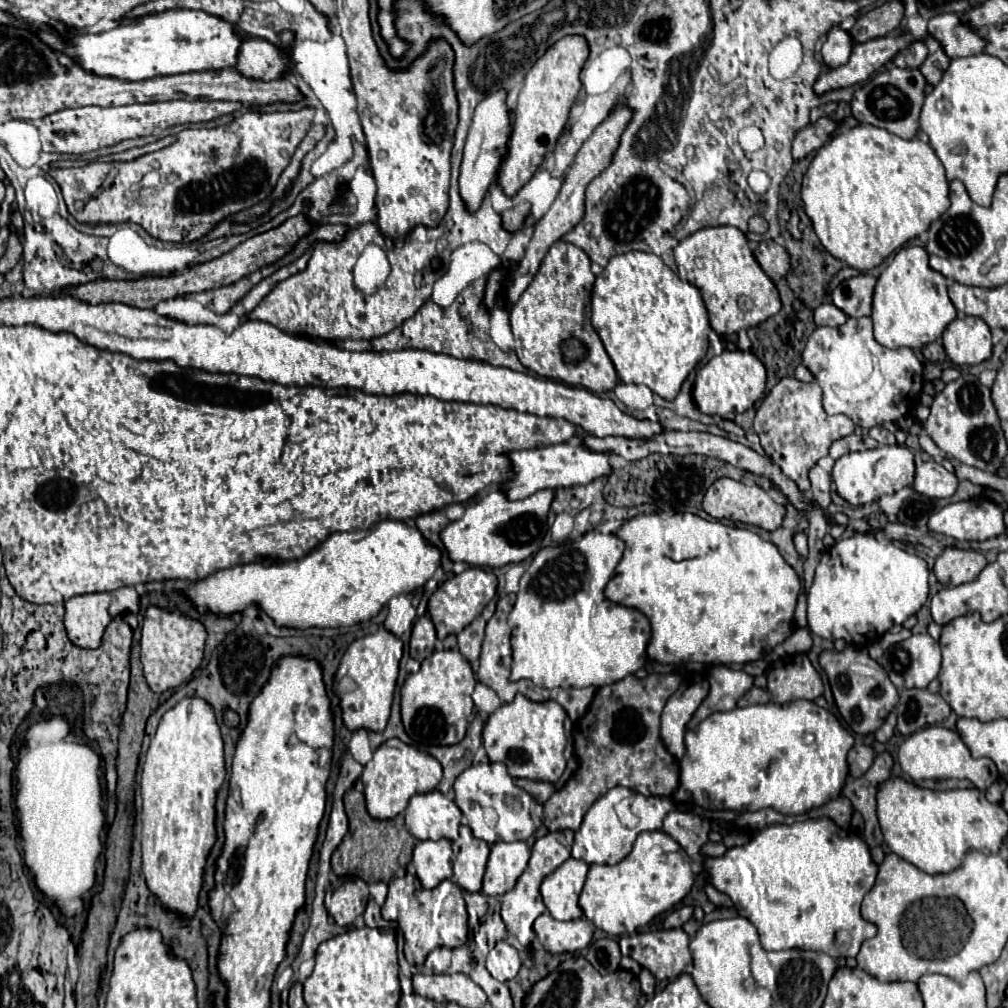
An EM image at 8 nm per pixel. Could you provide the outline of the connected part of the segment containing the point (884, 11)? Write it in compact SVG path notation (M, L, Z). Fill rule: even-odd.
M891 1L881 7L875 7L869 13L857 17L857 21L849 33L855 43L863 43L863 41L871 41L871 39L889 35L899 27L899 23L903 19L903 11L905 9L903 9L901 1Z

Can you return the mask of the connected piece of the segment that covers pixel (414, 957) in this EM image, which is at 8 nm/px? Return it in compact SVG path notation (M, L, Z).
M405 875L389 883L389 895L381 907L383 919L397 921L405 935L404 955L412 965L423 965L425 957L437 947L459 947L467 941L467 909L461 887L453 881L443 881L435 889L419 889L421 883L415 875Z

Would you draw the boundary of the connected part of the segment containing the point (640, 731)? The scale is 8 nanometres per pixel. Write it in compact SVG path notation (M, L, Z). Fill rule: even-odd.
M653 673L645 679L629 675L619 683L597 689L587 713L575 723L573 743L579 765L569 781L543 805L543 823L549 831L577 831L583 815L597 797L617 785L647 797L667 797L675 793L675 787L679 785L679 765L661 743L659 719L667 699L677 691L679 683L681 677L677 673Z

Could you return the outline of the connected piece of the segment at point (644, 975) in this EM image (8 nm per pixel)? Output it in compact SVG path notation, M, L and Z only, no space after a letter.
M643 969L641 975L639 975L639 981L641 981L641 991L643 991L645 995L651 995L653 989L655 989L655 977L653 977L647 969Z

